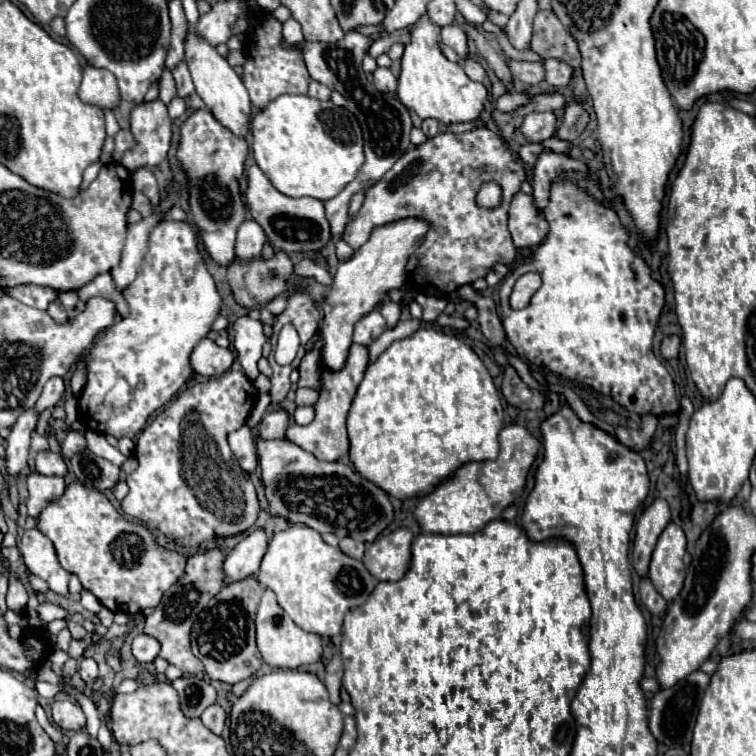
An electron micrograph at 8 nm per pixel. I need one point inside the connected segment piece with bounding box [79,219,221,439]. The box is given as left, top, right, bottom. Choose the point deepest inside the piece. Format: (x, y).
(138, 366)

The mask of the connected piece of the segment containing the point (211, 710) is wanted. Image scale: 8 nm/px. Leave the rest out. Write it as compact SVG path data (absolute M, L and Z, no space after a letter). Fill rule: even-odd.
M211 705L203 711L201 721L205 723L205 727L209 727L209 731L213 731L215 735L223 735L223 725L225 725L225 711L219 705Z

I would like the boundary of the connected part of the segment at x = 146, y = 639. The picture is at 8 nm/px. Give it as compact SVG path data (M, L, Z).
M137 635L133 639L133 643L131 643L131 651L137 657L137 661L141 661L141 663L153 661L157 657L159 649L161 649L159 643L153 637L149 637L149 635Z

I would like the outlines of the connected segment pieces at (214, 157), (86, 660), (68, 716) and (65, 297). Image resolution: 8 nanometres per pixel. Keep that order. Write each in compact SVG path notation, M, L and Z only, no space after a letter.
M209 109L195 111L181 125L181 145L177 157L189 175L189 205L193 223L199 229L205 249L223 267L233 259L237 227L245 221L245 205L239 195L239 177L247 159L247 143L223 127Z
M83 657L79 663L79 675L85 683L93 683L97 679L97 663L93 657Z
M69 699L55 701L51 707L51 717L61 729L69 729L69 731L77 731L85 725L85 715L81 707Z
M61 291L61 293L59 293L59 301L63 303L65 311L67 311L69 315L73 315L75 305L77 305L77 293L75 293L75 291Z

